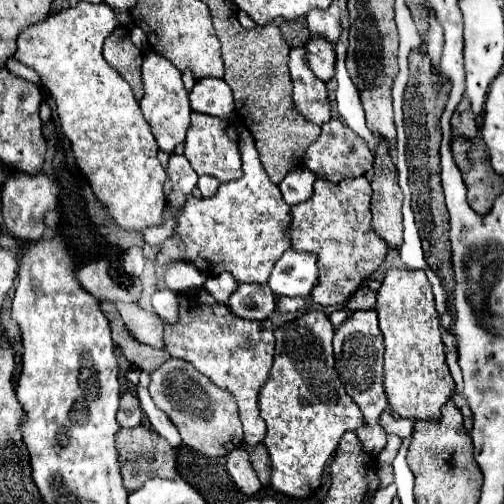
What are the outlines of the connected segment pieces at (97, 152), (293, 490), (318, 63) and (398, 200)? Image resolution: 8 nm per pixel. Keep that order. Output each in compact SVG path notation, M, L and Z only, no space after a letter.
M76 3L74 7L64 9L58 15L50 15L46 21L28 27L18 37L16 59L26 67L32 67L54 97L58 121L66 137L72 141L78 167L88 177L94 195L108 207L110 217L124 229L142 231L148 225L158 225L162 221L162 185L166 181L166 171L158 161L158 145L156 141L152 141L152 133L140 113L130 85L102 57L102 43L116 27L118 21L108 5Z
M308 311L274 331L276 355L268 381L258 393L258 407L266 421L264 445L272 461L272 487L284 495L304 499L322 479L324 467L346 431L358 429L364 419L344 391L334 371L334 327L324 311Z
M314 39L304 47L310 51L310 69L314 69L316 77L330 81L336 69L336 53L332 51L332 45L328 45L324 39Z
M380 141L374 155L374 169L370 175L374 189L372 197L372 227L394 251L402 245L402 191L396 179L396 167L384 141Z

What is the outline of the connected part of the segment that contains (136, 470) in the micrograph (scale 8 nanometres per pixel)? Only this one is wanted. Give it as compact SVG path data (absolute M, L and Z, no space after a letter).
M138 425L132 429L118 429L116 449L118 449L118 463L120 463L122 481L124 481L124 487L128 491L136 491L138 487L144 485L144 481L148 481L152 477L174 479L174 475L176 475L176 451L174 451L174 447L164 437L160 437L158 433L148 429L146 425Z

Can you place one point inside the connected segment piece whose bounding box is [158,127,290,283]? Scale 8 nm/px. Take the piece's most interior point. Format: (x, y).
(241, 229)

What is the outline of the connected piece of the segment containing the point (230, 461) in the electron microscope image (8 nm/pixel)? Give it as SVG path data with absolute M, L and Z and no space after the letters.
M236 447L228 457L226 457L226 469L230 473L230 477L234 479L236 487L246 493L248 497L254 495L262 483L260 479L256 477L256 471L252 469L252 463L250 463L250 457L246 453L244 447Z

